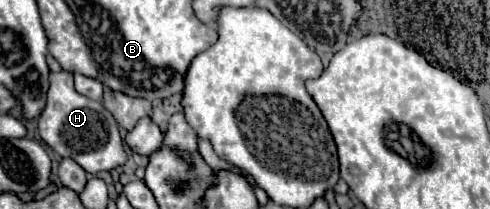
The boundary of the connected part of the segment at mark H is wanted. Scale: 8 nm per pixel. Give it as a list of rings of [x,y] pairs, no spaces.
[[[68,71],[50,73],[50,87],[46,95],[46,107],[38,121],[40,137],[52,147],[60,157],[74,159],[86,173],[112,171],[126,161],[126,151],[118,133],[116,119],[104,109],[102,103],[78,95],[74,89],[74,77]]]

